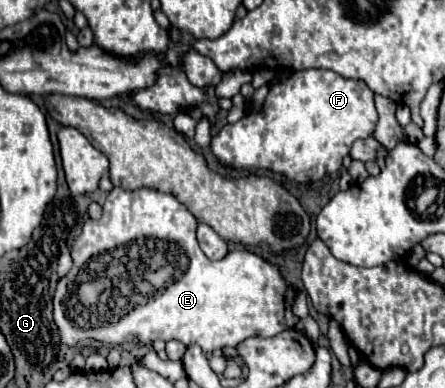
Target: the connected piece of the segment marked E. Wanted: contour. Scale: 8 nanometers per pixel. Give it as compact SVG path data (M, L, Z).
M112 189L102 205L102 217L98 221L88 219L84 223L84 229L80 233L80 237L74 241L72 245L72 259L74 265L68 271L68 275L60 277L56 287L54 287L54 299L52 299L52 315L54 315L54 325L58 327L60 333L60 341L66 345L76 345L84 339L96 339L104 345L122 345L130 341L140 341L140 343L152 343L156 339L162 341L170 341L176 339L180 343L188 345L200 345L202 353L214 351L214 349L222 349L222 347L236 347L240 341L244 341L246 337L274 337L278 335L282 329L292 329L296 325L296 317L292 313L292 305L296 299L296 291L282 279L280 271L276 267L272 267L270 263L266 263L262 257L250 253L250 251L232 251L228 253L224 259L220 261L210 261L196 239L196 227L198 221L194 219L194 215L174 197L174 195L166 195L160 193L156 189L138 189L138 191L124 191L124 189Z

